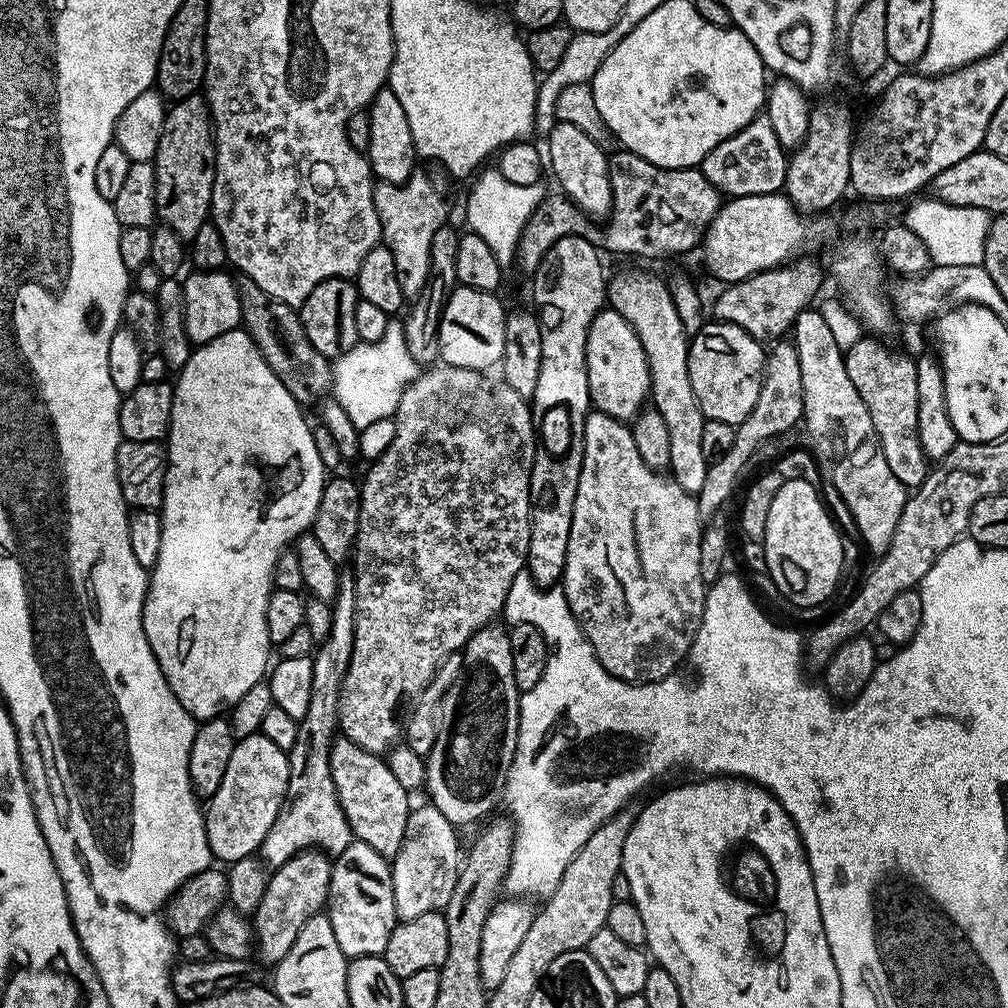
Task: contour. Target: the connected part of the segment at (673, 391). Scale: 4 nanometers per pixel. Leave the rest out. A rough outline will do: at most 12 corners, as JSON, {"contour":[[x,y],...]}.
{"contour":[[620,272],[606,300],[642,342],[670,475],[698,493],[710,463],[690,336],[667,283]]}

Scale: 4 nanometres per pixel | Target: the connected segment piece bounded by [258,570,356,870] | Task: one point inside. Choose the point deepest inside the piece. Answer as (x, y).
(311, 817)

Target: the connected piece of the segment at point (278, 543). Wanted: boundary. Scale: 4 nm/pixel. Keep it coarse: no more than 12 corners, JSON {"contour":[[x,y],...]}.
{"contour":[[243,330],[172,389],[142,626],[198,722],[261,683],[326,469]]}

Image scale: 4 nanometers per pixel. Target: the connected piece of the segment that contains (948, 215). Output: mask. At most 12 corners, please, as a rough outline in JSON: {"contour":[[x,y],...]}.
{"contour":[[913,199],[902,222],[935,266],[984,263],[989,213]]}

